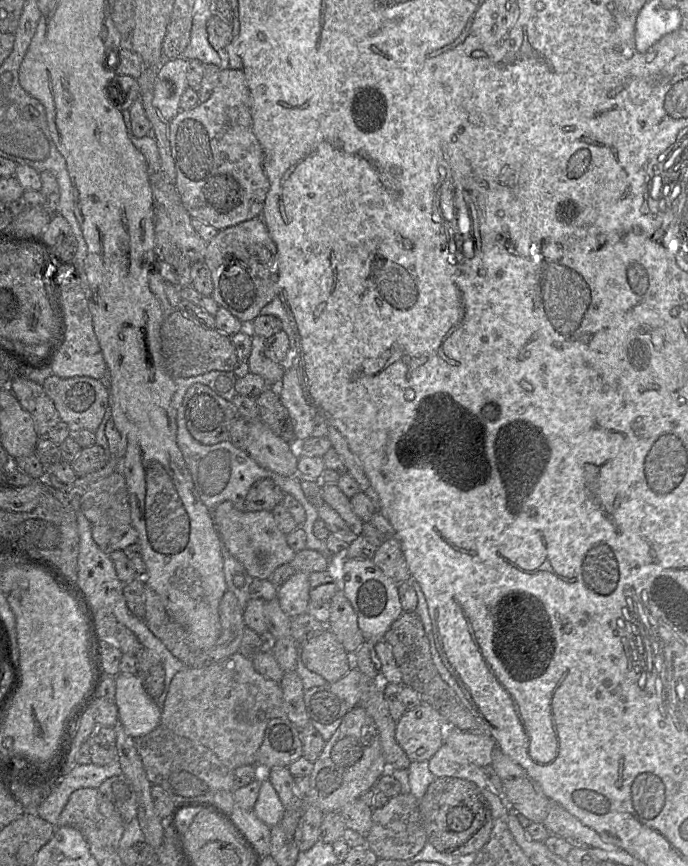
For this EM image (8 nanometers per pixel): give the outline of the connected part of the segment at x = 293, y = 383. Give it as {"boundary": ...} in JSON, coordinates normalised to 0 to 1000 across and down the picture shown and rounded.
{"boundary":[[[417,425],[404,456],[426,488],[430,513],[453,503],[455,471],[446,464],[430,425]]]}

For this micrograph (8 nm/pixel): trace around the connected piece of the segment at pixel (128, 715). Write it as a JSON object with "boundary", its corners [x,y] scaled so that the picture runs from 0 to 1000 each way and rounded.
{"boundary":[[[198,778],[167,781],[166,812],[173,835],[190,852],[212,849],[233,836],[234,819],[214,803]]]}

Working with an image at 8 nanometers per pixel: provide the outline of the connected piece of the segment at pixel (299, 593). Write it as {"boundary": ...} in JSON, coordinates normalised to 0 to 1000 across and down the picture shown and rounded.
{"boundary":[[[430,659],[404,677],[407,701],[423,714],[446,707],[451,694],[448,667],[449,662]]]}

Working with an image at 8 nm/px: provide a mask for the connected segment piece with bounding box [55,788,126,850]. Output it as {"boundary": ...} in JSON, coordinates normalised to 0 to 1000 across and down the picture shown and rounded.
{"boundary":[[[116,910],[106,913],[80,955],[102,954],[121,964],[129,976],[170,982],[183,953],[151,943],[142,935],[142,913]]]}

